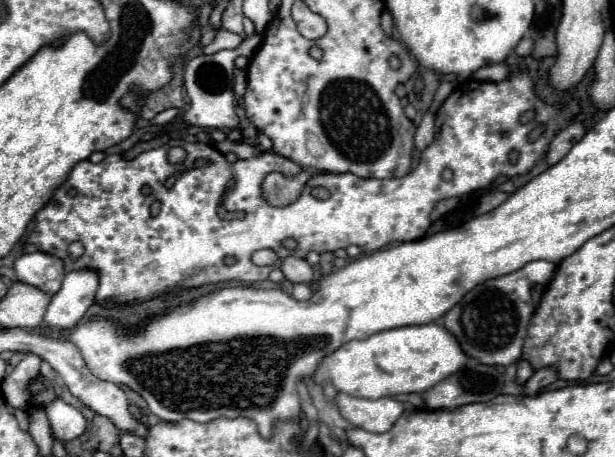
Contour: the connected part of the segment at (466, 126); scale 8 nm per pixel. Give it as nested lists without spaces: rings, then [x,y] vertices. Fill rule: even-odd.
[[[535,57],[523,59],[521,73],[509,73],[507,79],[499,83],[491,81],[463,81],[459,83],[441,109],[437,111],[437,121],[443,121],[435,133],[435,141],[425,149],[417,169],[401,179],[361,179],[353,173],[343,175],[315,175],[311,177],[299,199],[289,207],[271,207],[263,199],[261,183],[267,173],[281,173],[285,177],[299,175],[299,165],[277,153],[263,153],[259,157],[229,163],[221,151],[207,143],[185,143],[183,149],[187,157],[183,163],[171,163],[167,159],[167,145],[151,151],[139,153],[135,159],[123,159],[121,155],[107,155],[101,163],[81,161],[73,167],[67,181],[55,191],[51,201],[35,215],[37,225],[27,239],[25,253],[43,251],[51,253],[65,263],[65,271],[75,269],[95,269],[99,273],[99,303],[133,303],[145,301],[155,295],[163,295],[175,287],[201,287],[205,283],[219,281],[243,281],[257,283],[265,281],[273,267],[257,267],[251,263],[251,253],[257,249],[273,249],[279,259],[287,257],[289,251],[281,245],[285,239],[295,239],[297,247],[291,251],[295,257],[305,257],[309,251],[325,253],[345,249],[349,245],[361,247],[363,253],[373,253],[395,241],[415,241],[425,235],[431,225],[429,215],[437,201],[449,197],[461,197],[471,191],[485,189],[501,173],[507,177],[529,173],[539,159],[545,157],[555,133],[565,129],[571,119],[581,111],[579,99],[571,103],[547,105],[535,95],[535,83],[539,79],[539,61]],[[315,187],[325,187],[329,191],[327,199],[313,197]],[[219,205],[225,205],[231,219],[219,217]],[[73,241],[81,241],[85,253],[79,259],[71,259],[67,247]]]

